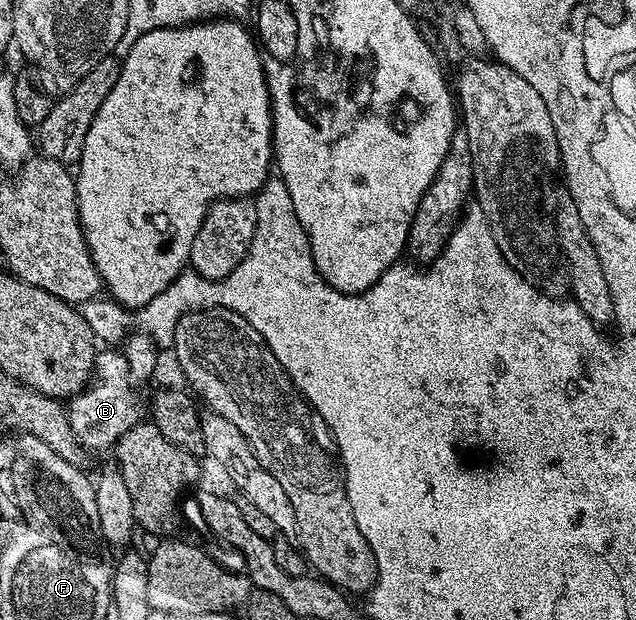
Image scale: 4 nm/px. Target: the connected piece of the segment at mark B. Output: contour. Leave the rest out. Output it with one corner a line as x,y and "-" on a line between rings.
104,349
97,354
94,374
87,387
78,395
67,400
70,429
81,446
87,450
100,451
113,448
115,443
129,429
141,422
146,415
146,407
140,404
138,396
132,392
128,373
128,362
116,349

